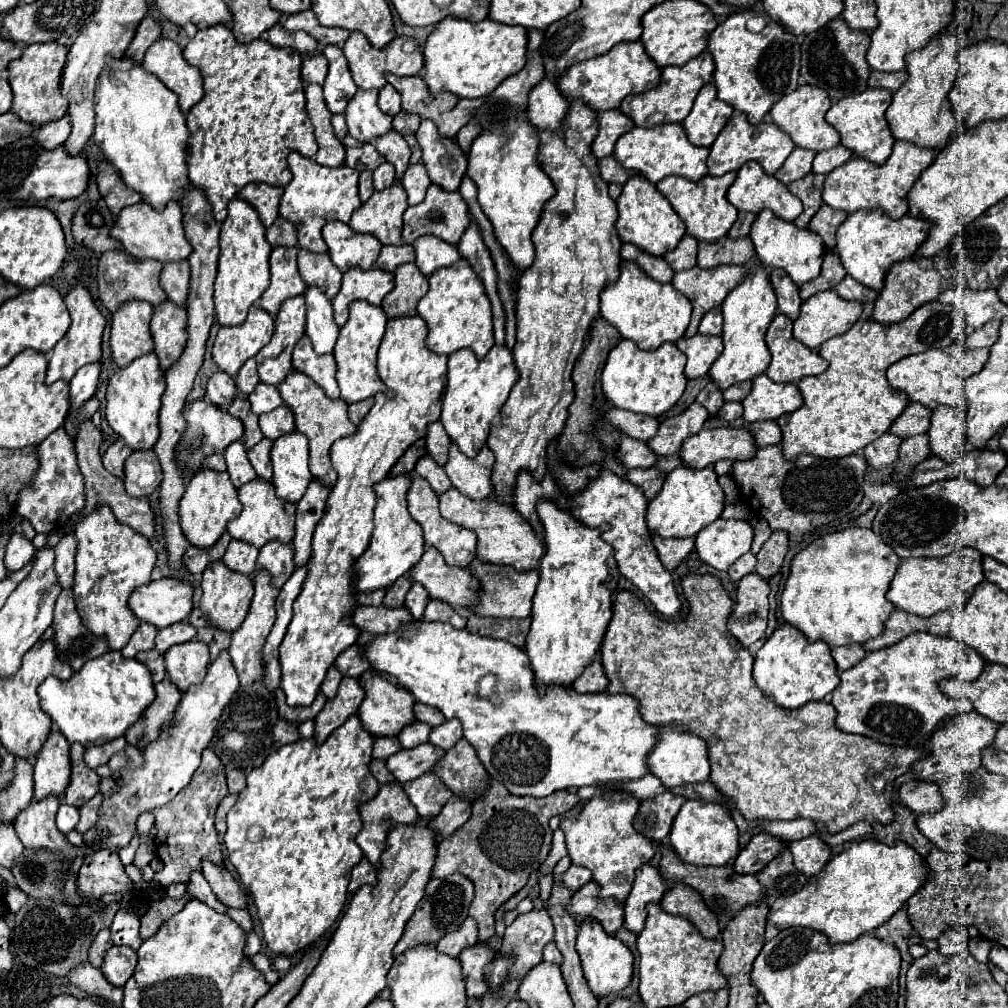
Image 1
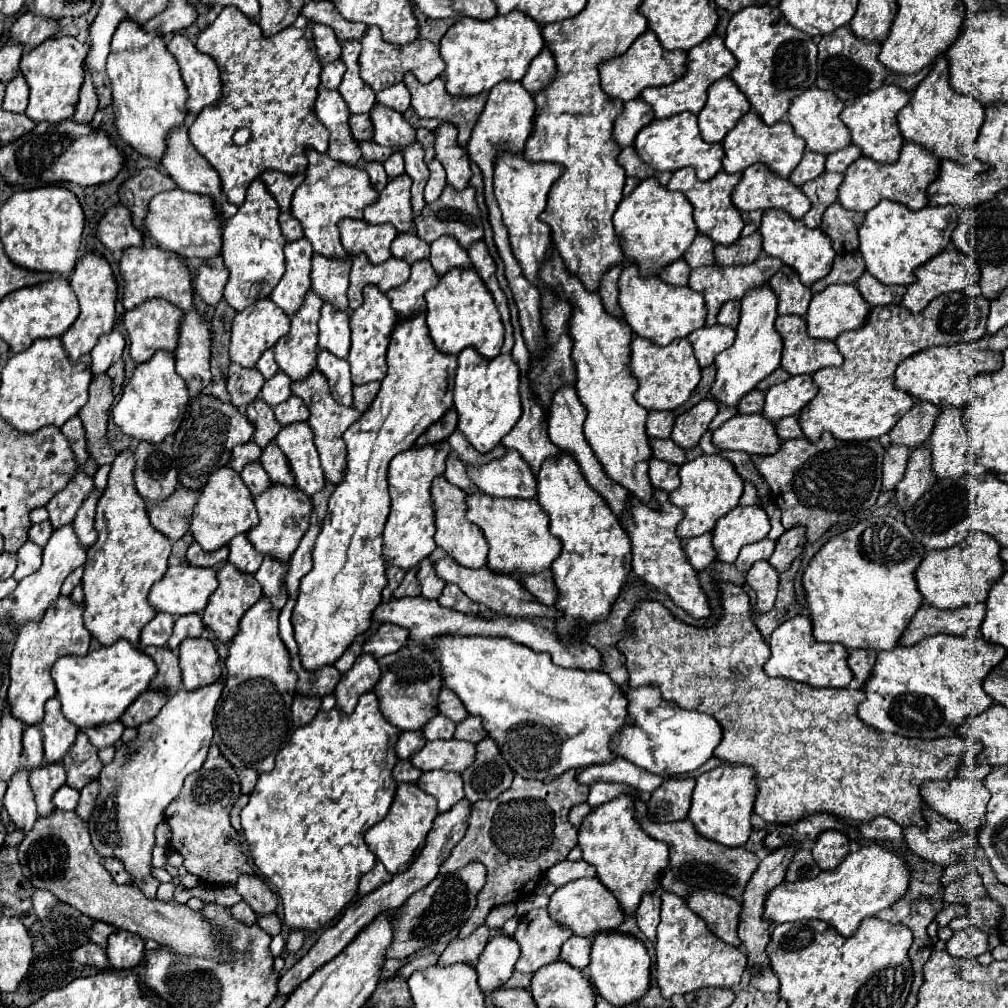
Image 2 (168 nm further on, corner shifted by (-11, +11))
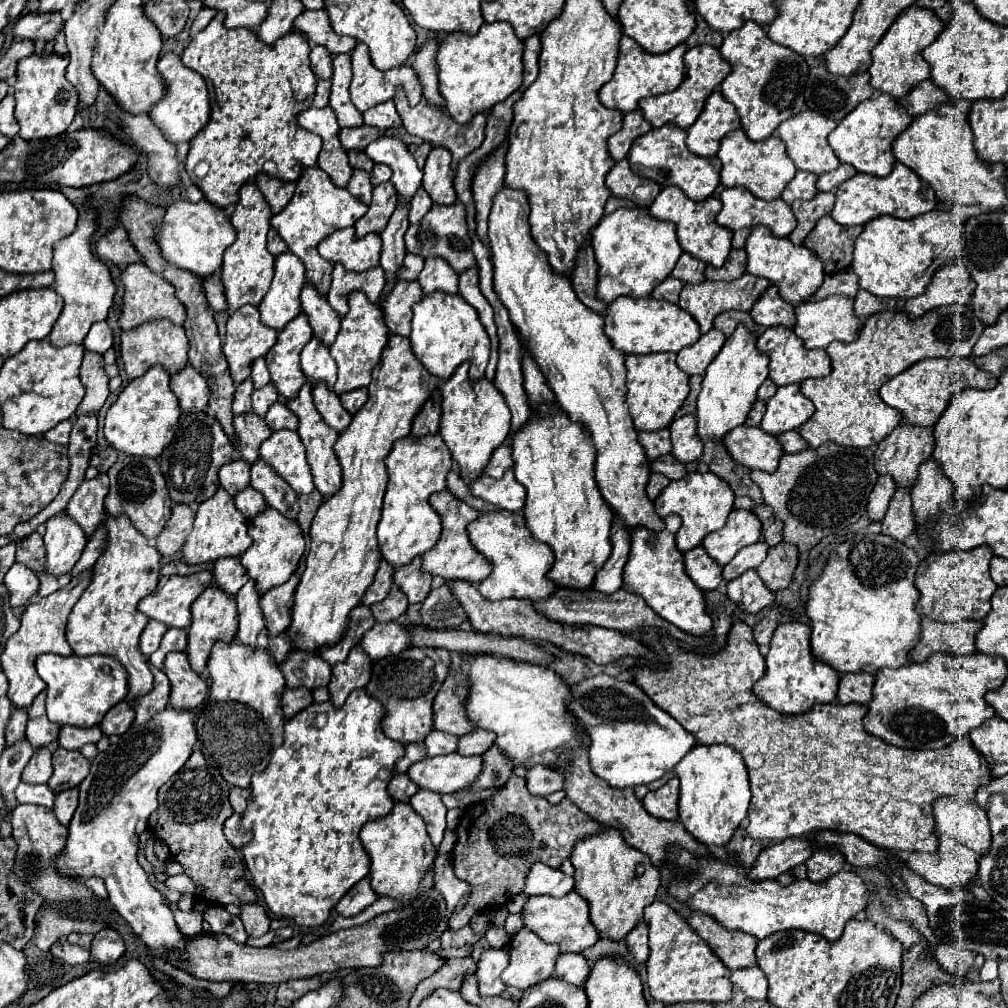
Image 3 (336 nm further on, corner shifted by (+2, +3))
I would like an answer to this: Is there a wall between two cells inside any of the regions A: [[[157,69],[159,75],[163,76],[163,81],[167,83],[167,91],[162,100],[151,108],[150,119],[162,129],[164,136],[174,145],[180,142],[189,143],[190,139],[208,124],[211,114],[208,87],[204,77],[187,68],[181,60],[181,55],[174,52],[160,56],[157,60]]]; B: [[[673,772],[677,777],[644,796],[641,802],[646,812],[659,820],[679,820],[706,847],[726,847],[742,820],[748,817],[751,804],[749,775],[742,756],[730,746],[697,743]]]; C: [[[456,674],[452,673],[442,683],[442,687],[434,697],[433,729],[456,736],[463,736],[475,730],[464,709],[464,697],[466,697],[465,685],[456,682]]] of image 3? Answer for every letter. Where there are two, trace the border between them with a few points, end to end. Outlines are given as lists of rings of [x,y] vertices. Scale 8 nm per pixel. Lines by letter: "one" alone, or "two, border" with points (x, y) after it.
A: one
B: two, border (677, 776), (677, 810), (679, 819)
C: one

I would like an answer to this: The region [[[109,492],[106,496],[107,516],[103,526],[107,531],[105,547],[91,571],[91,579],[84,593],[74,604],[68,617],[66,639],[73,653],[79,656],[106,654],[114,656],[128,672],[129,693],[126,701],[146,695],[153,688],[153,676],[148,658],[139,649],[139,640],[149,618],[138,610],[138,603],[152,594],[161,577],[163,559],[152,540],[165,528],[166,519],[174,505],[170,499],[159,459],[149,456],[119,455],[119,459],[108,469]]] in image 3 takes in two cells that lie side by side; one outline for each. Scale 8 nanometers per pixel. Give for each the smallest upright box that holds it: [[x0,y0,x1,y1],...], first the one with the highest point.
[[106,455,174,540],[66,515,163,701]]

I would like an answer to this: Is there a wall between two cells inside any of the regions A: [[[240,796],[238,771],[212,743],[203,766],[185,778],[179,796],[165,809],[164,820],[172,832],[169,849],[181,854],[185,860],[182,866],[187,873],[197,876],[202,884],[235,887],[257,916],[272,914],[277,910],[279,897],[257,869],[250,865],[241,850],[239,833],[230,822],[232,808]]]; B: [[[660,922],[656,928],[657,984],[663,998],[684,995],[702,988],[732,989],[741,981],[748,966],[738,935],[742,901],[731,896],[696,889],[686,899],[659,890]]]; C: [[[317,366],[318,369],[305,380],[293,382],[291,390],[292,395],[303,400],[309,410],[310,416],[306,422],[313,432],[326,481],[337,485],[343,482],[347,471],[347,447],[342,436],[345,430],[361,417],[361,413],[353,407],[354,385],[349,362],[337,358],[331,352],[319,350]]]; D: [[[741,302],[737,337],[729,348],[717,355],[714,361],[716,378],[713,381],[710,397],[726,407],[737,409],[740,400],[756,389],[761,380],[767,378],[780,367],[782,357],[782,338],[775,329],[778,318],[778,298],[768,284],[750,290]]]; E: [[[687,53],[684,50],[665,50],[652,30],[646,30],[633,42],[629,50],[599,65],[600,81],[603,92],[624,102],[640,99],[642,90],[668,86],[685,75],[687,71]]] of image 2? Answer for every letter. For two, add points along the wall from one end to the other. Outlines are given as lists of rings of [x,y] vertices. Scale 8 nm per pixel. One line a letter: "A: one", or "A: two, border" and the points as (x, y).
A: two, border (258, 873), (242, 874), (236, 880), (234, 886)
B: two, border (686, 899), (688, 907), (716, 935), (725, 942), (740, 948)
C: two, border (318, 368), (326, 379), (330, 394), (343, 406), (352, 407)
D: one
E: one

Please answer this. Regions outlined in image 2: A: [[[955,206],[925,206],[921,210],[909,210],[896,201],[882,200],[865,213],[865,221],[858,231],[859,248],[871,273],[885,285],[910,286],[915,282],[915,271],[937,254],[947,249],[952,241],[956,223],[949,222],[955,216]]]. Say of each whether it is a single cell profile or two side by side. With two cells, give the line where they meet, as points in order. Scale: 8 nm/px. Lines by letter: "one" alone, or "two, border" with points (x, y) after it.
A: one

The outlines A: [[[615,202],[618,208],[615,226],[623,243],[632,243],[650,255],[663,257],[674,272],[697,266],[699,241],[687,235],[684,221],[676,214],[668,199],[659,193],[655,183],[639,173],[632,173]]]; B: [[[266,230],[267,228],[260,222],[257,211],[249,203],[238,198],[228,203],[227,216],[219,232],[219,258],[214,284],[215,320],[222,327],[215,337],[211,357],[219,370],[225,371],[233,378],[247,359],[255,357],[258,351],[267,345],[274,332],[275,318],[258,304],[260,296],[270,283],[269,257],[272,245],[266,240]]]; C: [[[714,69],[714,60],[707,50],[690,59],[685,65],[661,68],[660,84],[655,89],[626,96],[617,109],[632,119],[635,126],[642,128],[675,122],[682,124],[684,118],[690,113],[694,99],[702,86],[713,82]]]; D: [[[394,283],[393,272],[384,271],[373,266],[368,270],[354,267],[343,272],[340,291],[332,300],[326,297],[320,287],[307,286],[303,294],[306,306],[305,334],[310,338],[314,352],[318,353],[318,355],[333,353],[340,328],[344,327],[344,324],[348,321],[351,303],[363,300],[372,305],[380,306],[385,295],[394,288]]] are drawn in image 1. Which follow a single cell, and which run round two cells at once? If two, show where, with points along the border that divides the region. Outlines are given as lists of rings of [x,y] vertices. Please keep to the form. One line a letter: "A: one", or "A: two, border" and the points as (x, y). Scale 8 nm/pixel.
A: two, border (686, 234), (675, 246), (663, 256)
B: two, border (257, 303), (247, 311), (244, 320), (240, 324), (222, 326)
C: one
D: two, border (331, 300), (332, 318), (339, 328)

